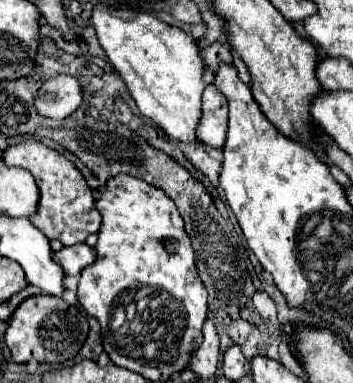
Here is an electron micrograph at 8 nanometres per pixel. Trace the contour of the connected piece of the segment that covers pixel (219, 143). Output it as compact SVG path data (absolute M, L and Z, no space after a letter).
M207 85L203 91L203 119L197 127L197 137L209 147L223 147L225 131L229 123L229 109L225 103L225 95L217 91L217 87Z

